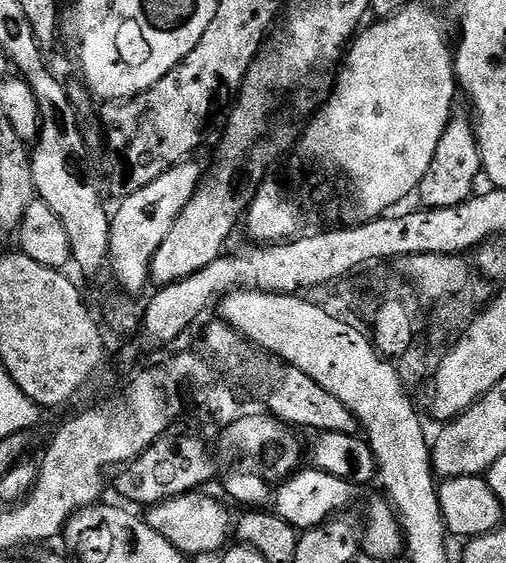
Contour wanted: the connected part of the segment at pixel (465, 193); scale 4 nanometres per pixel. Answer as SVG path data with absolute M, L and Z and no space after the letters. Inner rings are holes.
M455 112L440 139L438 149L434 153L434 159L424 175L418 190L423 208L451 208L452 205L462 204L475 192L476 177L482 173L482 158L480 157L477 132L472 126L471 116L467 113ZM470 118L470 119L469 119Z

